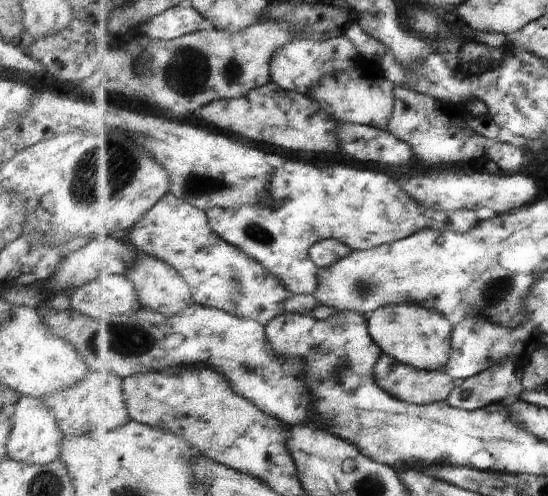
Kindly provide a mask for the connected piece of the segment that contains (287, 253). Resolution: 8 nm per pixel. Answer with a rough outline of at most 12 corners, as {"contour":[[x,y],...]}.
{"contour":[[288,160],[212,228],[296,295],[320,241],[369,251],[474,209],[420,204],[384,172]]}

